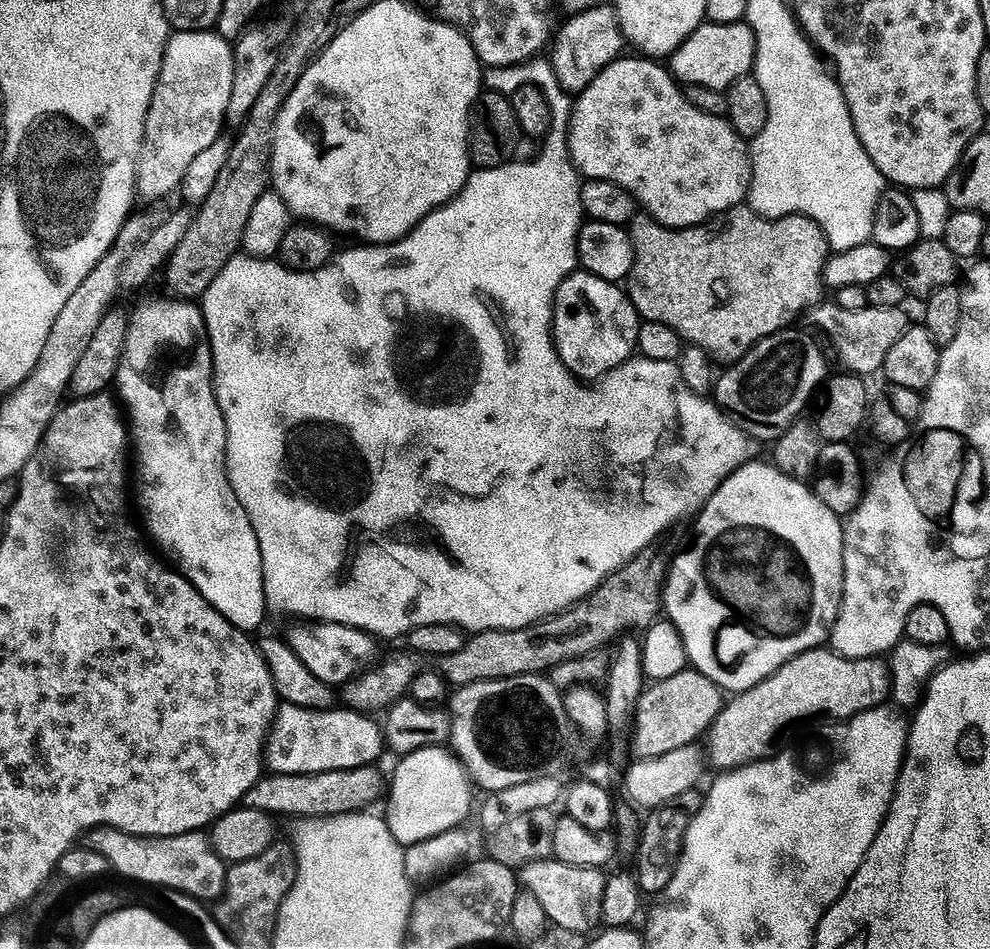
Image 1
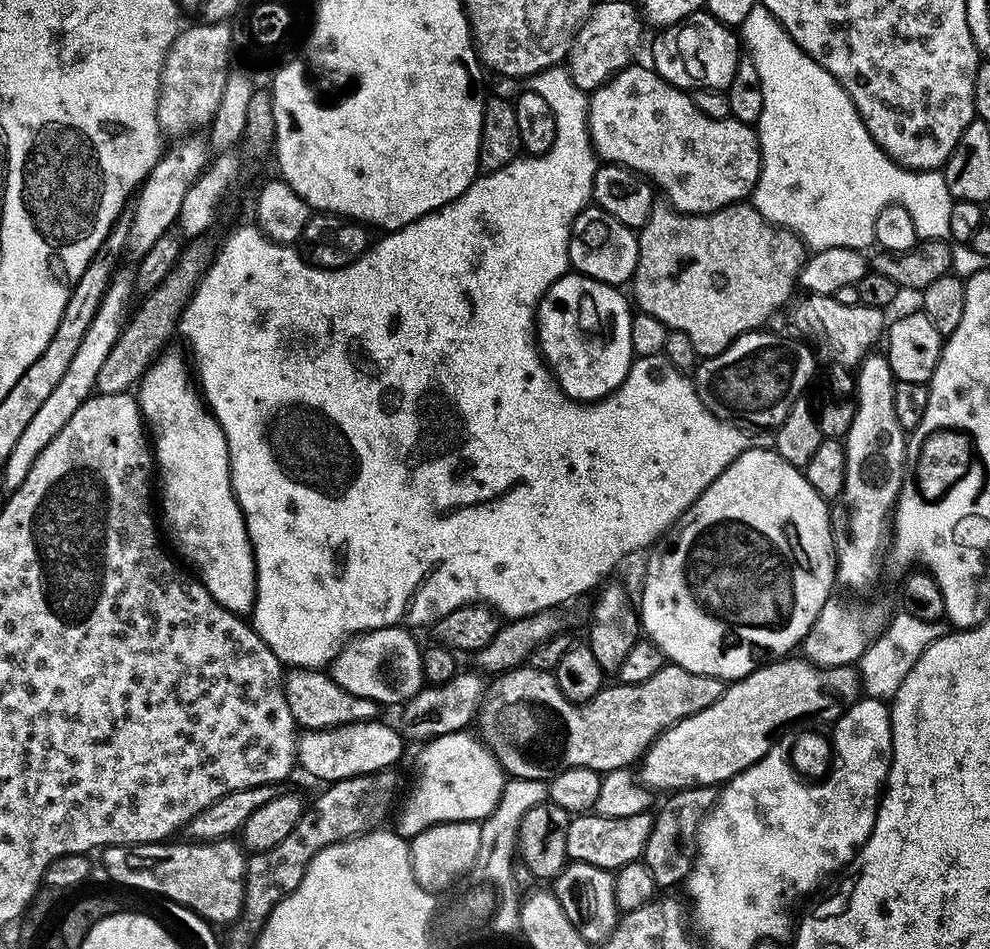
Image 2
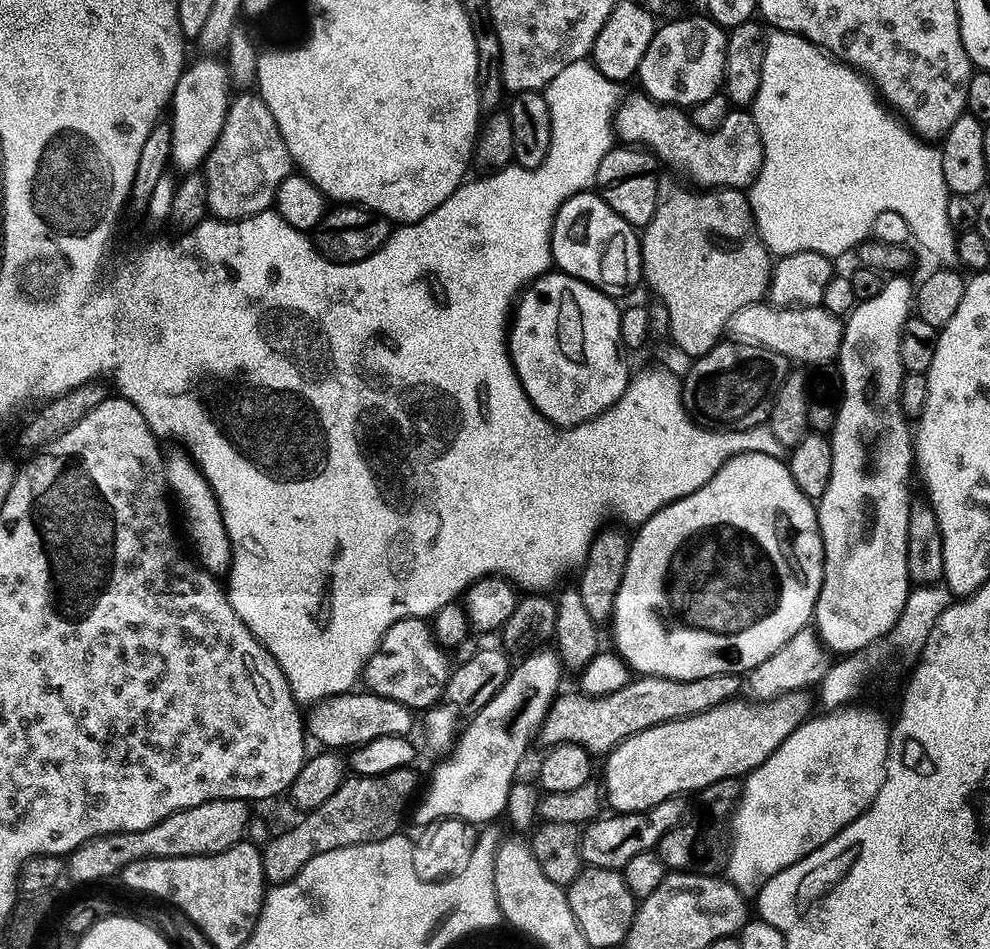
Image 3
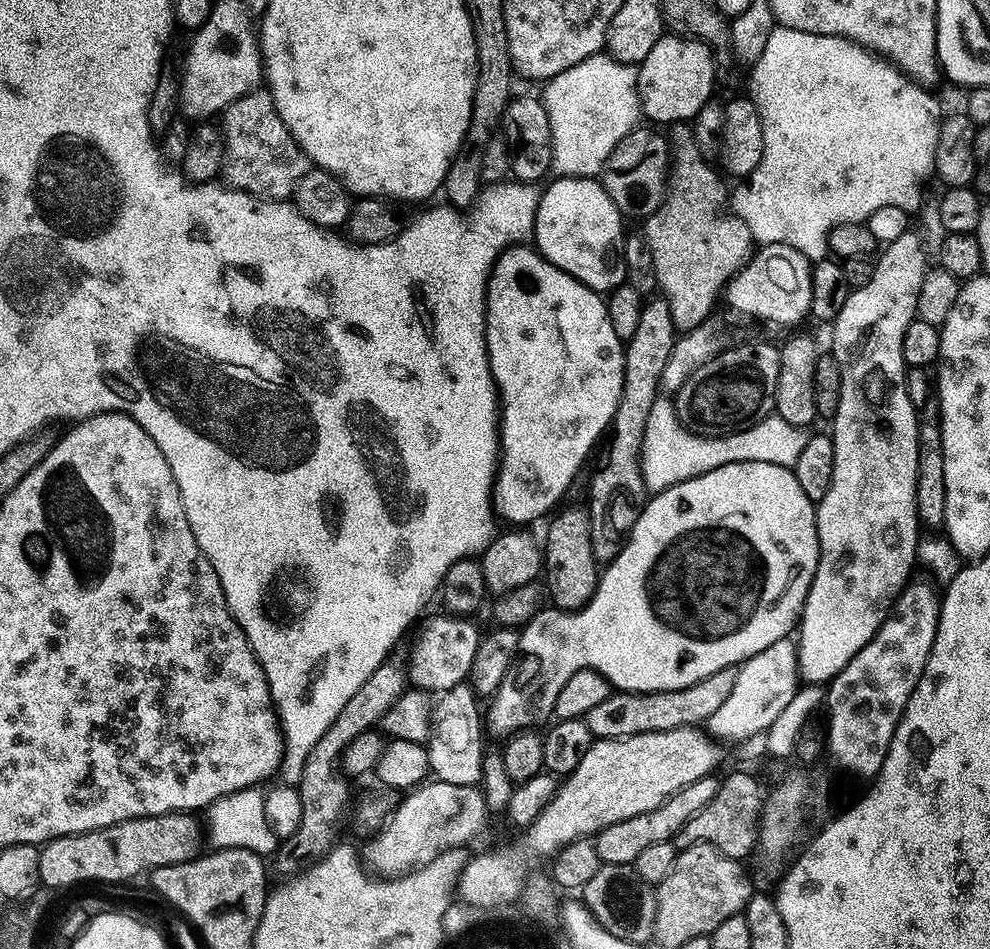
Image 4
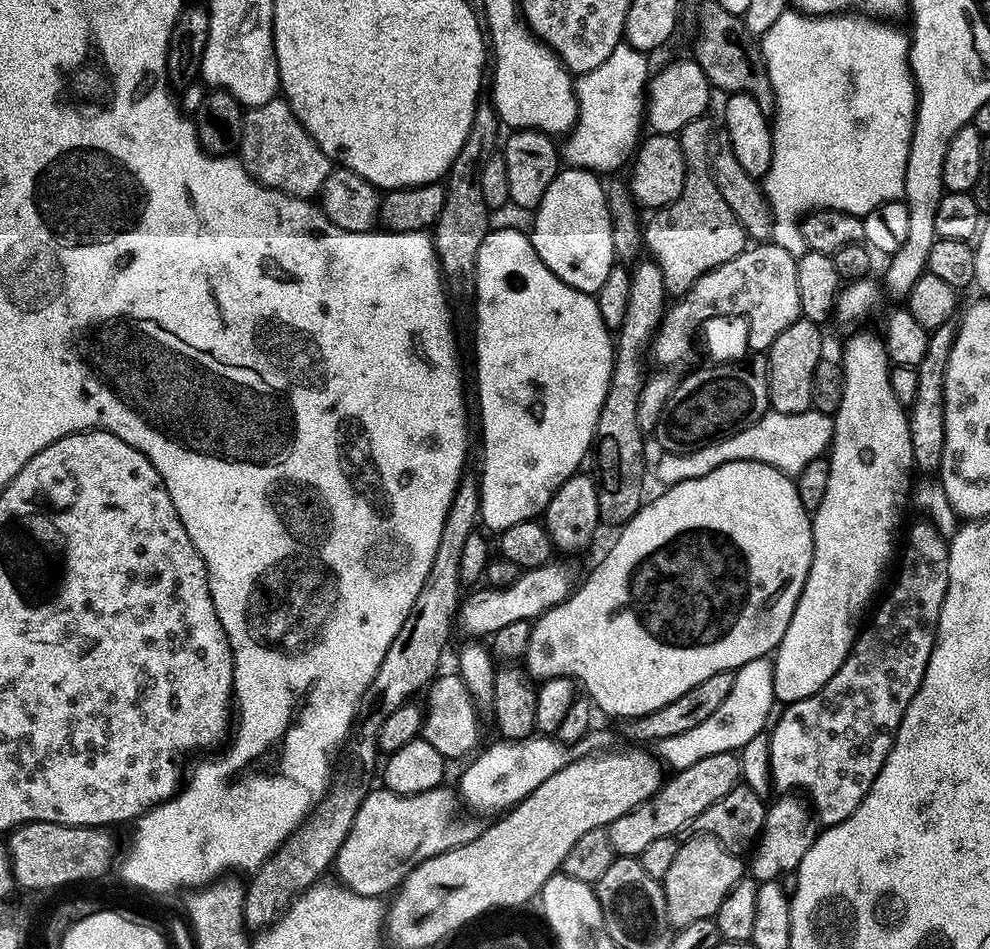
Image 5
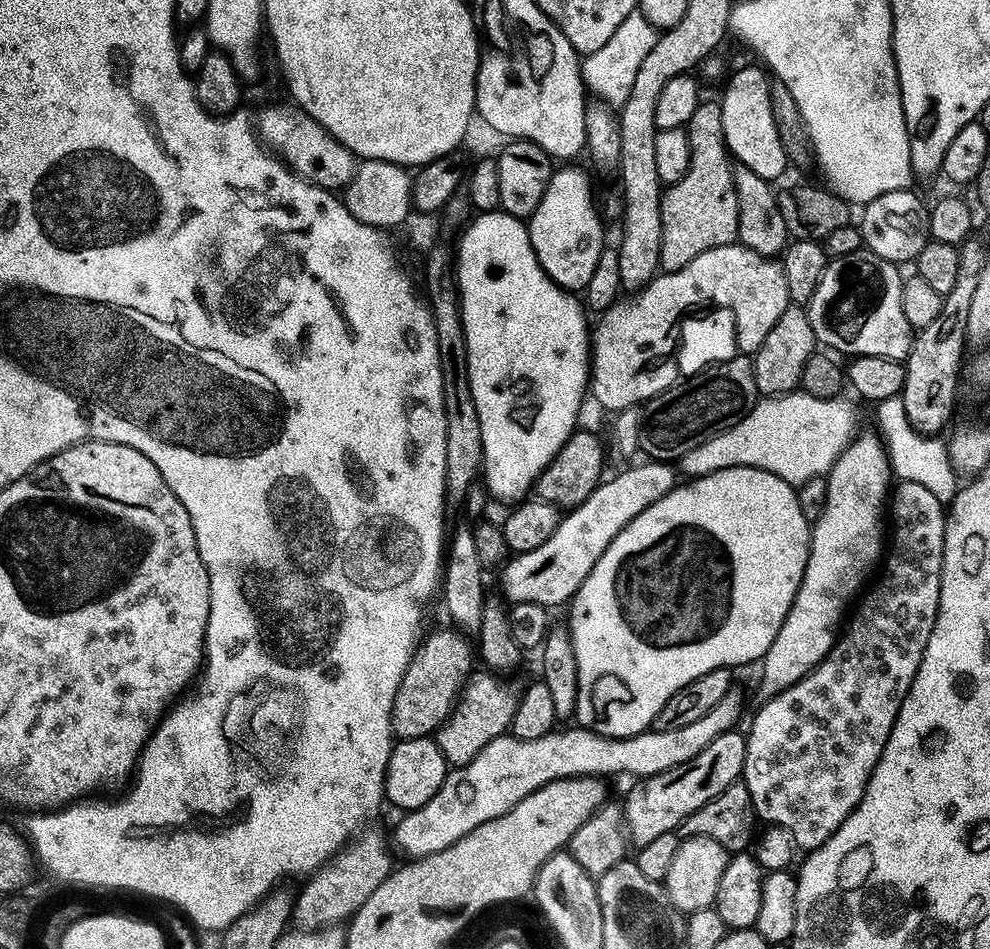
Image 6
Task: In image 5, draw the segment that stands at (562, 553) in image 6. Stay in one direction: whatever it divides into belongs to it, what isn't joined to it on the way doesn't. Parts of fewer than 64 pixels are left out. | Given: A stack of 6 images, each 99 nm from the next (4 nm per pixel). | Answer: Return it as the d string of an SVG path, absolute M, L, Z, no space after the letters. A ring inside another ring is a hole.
M549 562L521 571L512 584L505 584L503 588L480 586L472 590L477 592L472 592L469 596L467 593L458 606L459 631L461 628L468 638L488 638L493 632L502 630L502 626L510 626L510 622L535 621L546 610L567 600L570 595L568 572L556 563Z

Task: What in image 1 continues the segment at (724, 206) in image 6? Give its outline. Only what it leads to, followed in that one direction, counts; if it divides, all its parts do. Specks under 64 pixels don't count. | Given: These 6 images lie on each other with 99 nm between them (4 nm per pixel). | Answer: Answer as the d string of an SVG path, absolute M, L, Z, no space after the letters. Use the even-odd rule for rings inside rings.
M739 204L727 211L719 213L711 222L694 228L667 228L660 224L647 212L637 211L631 224L627 225L628 237L632 240L632 249L636 257L626 277L626 291L630 302L636 308L641 321L653 320L668 326L672 331L680 335L681 341L698 346L706 350L717 365L727 366L733 364L738 358L742 358L762 338L766 338L775 332L783 332L785 328L793 323L792 320L799 312L807 313L809 310L821 303L823 292L826 292L824 283L824 267L830 255L830 247L826 234L820 229L820 224L814 222L809 216L780 216L776 220L770 219L754 211L746 204Z

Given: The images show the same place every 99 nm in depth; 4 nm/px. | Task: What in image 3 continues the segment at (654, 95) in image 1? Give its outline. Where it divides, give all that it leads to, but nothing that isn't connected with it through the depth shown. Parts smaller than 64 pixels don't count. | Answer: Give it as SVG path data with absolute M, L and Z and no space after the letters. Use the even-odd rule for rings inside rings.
M625 95L614 117L614 136L628 146L639 146L652 153L661 165L669 164L673 173L681 172L701 189L747 189L756 181L764 161L764 147L751 111L729 111L726 122L712 132L703 132L694 126L691 115L685 109L659 104L649 96Z

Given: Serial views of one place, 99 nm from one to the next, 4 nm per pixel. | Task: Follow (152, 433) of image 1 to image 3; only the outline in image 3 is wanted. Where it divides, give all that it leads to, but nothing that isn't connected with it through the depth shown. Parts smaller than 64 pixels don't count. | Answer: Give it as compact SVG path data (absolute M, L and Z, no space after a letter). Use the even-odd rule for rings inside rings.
M183 454L184 456L171 456L169 455L166 460L166 471L168 473L168 487L174 493L175 499L176 496L180 499L180 508L184 511L184 528L183 531L186 533L188 531L188 536L192 539L192 544L190 543L190 548L193 553L198 557L198 562L202 567L206 569L206 571L211 572L213 574L224 574L227 573L228 567L232 565L232 543L230 542L230 538L228 537L228 531L226 530L226 526L224 525L224 519L222 518L222 514L220 513L220 502L216 499L216 495L212 493L212 488L208 484L208 479L204 476L204 473L200 471L195 460L192 459L191 455Z

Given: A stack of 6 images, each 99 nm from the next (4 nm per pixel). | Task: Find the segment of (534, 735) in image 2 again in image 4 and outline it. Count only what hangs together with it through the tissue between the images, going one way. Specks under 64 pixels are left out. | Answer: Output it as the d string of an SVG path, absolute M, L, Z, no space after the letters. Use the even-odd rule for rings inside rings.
M735 667L723 668L697 684L686 686L682 690L665 692L622 692L613 691L606 702L598 702L594 710L587 714L588 725L593 737L602 740L620 740L624 736L633 736L643 732L665 732L675 728L694 728L707 725L710 714L722 707L726 697L734 691L734 682L738 679Z

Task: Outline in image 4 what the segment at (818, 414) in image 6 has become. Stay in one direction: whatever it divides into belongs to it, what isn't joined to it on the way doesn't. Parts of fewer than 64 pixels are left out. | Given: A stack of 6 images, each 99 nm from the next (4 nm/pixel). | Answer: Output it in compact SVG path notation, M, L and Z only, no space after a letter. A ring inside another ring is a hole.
M657 398L652 403L644 431L640 469L644 475L644 487L652 494L664 492L670 486L734 462L770 462L791 468L798 462L798 454L802 454L802 446L806 446L809 438L807 431L790 426L775 414L767 416L744 432L735 432L729 436L698 436L680 425L675 403L671 399L664 399L668 398Z

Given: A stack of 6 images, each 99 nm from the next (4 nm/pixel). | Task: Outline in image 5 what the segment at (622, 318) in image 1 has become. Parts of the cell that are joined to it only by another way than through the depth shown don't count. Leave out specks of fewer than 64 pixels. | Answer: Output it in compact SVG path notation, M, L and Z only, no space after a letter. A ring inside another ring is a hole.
M493 227L486 234L478 250L474 285L476 284L476 396L480 399L480 428L484 431L484 465L480 468L480 515L483 527L493 534L505 532L518 522L526 522L543 517L548 509L550 498L566 482L568 476L581 471L580 463L584 455L589 455L596 439L598 414L602 414L602 402L606 402L608 388L612 384L612 361L614 359L614 336L604 323L597 304L597 297L587 292L580 292L556 276L546 266L536 248L532 245L531 235L527 231L519 232L516 228Z

